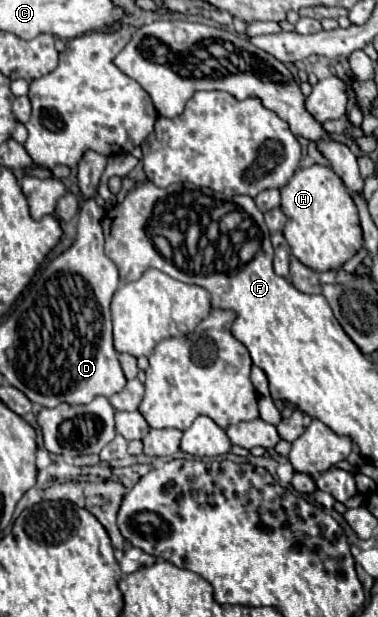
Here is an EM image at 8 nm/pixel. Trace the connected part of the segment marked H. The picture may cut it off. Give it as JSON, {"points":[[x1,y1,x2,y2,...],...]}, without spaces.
{"points":[[312,165,306,169,298,169,292,179,280,189,280,193,282,211,288,217,284,237,300,263,314,271,340,269,362,249,358,209,346,185,330,167]]}

